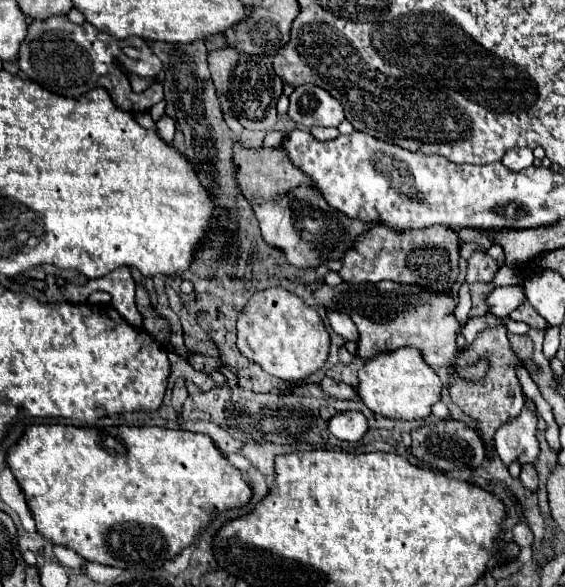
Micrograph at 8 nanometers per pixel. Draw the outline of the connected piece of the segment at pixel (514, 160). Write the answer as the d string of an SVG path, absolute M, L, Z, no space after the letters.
M510 149L502 159L502 163L512 171L522 171L522 169L530 167L532 161L534 161L532 149Z

